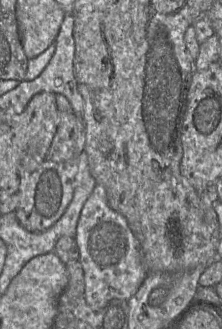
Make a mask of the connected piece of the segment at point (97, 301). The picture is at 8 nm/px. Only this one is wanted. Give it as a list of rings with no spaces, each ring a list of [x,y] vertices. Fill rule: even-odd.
[[[96,184],[86,200],[76,227],[75,240],[85,280],[85,300],[93,310],[103,308],[112,299],[128,301],[147,276],[140,244],[123,215],[108,204],[105,188]]]

